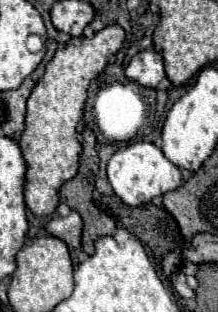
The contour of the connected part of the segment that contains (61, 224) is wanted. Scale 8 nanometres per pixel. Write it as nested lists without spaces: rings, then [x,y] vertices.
[[[70,212],[70,216],[66,218],[52,218],[44,228],[48,234],[64,240],[70,246],[70,250],[74,252],[74,256],[82,252],[80,240],[78,240],[82,232],[82,218],[78,212]]]

